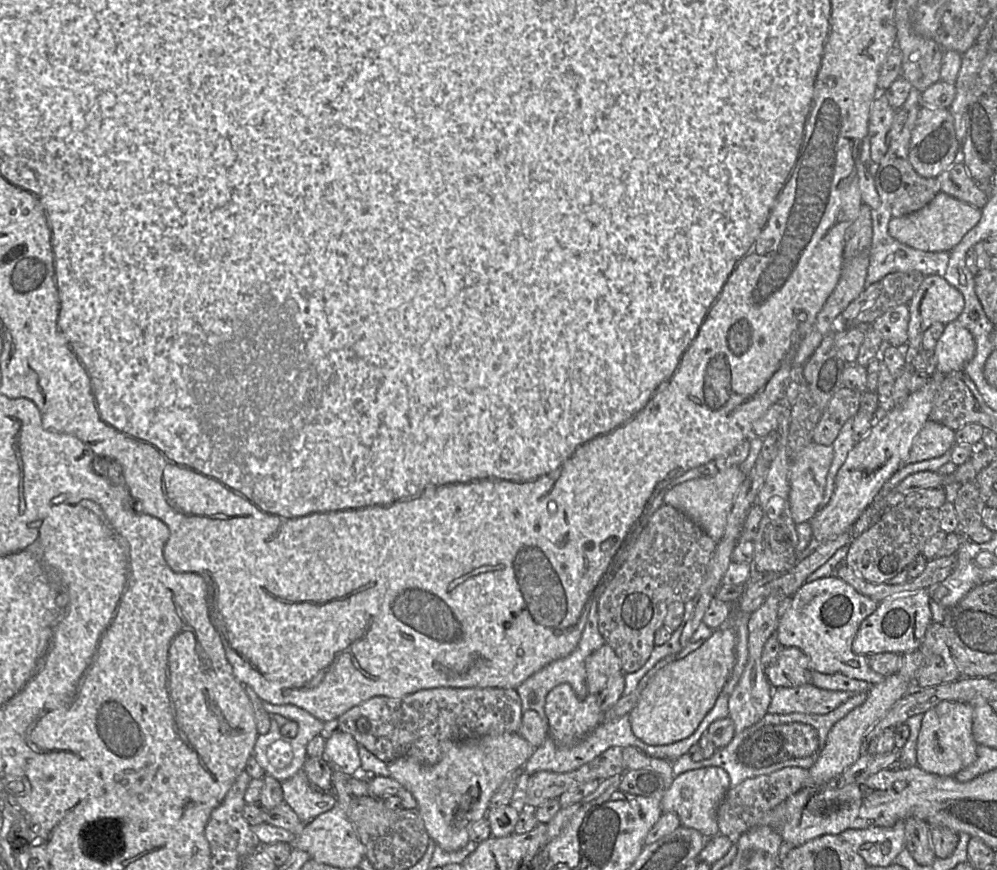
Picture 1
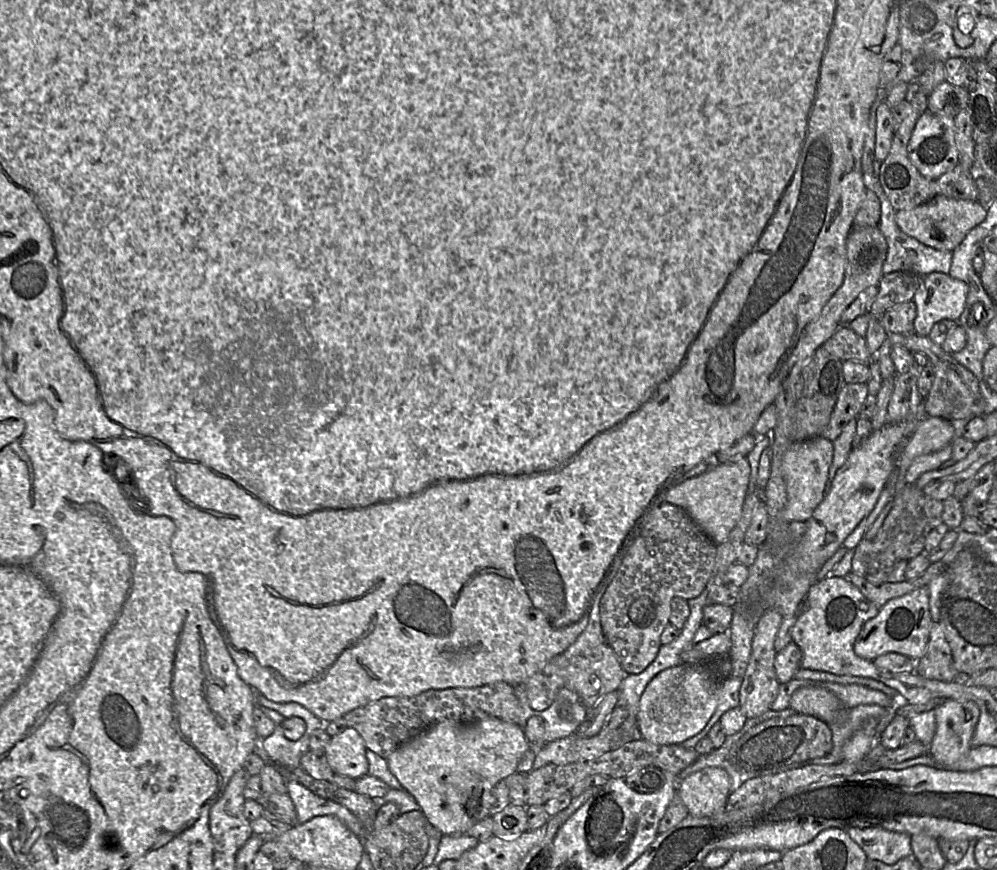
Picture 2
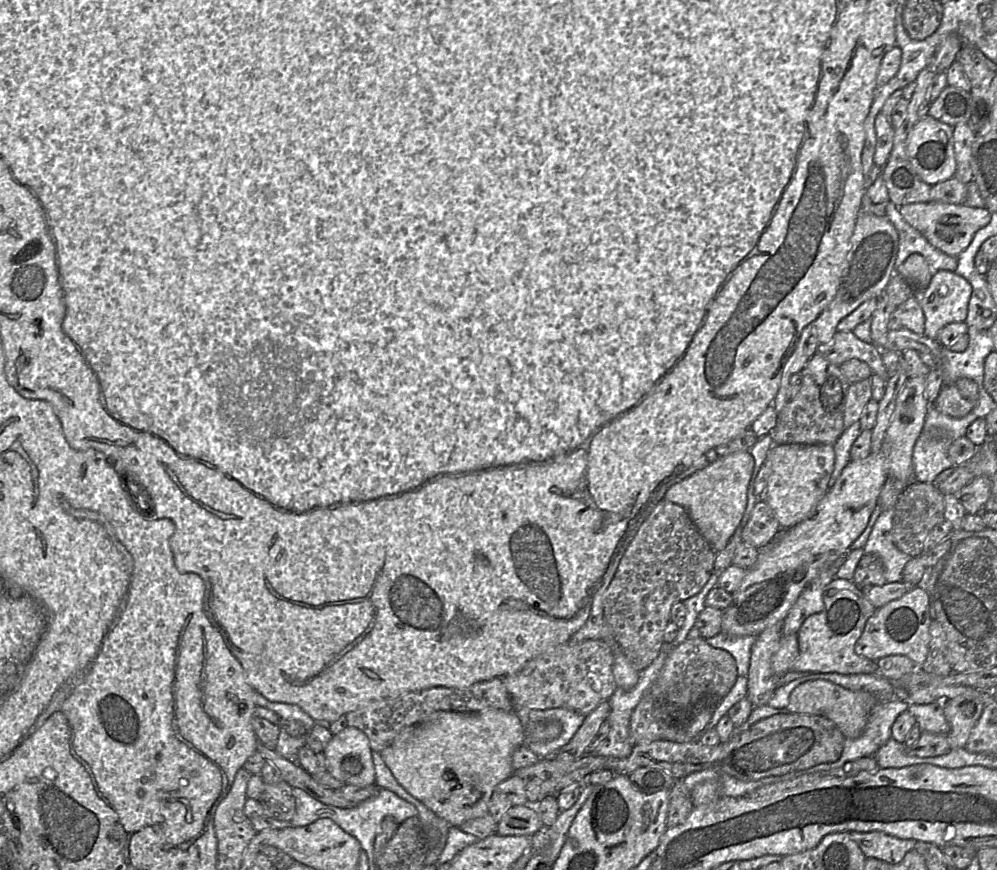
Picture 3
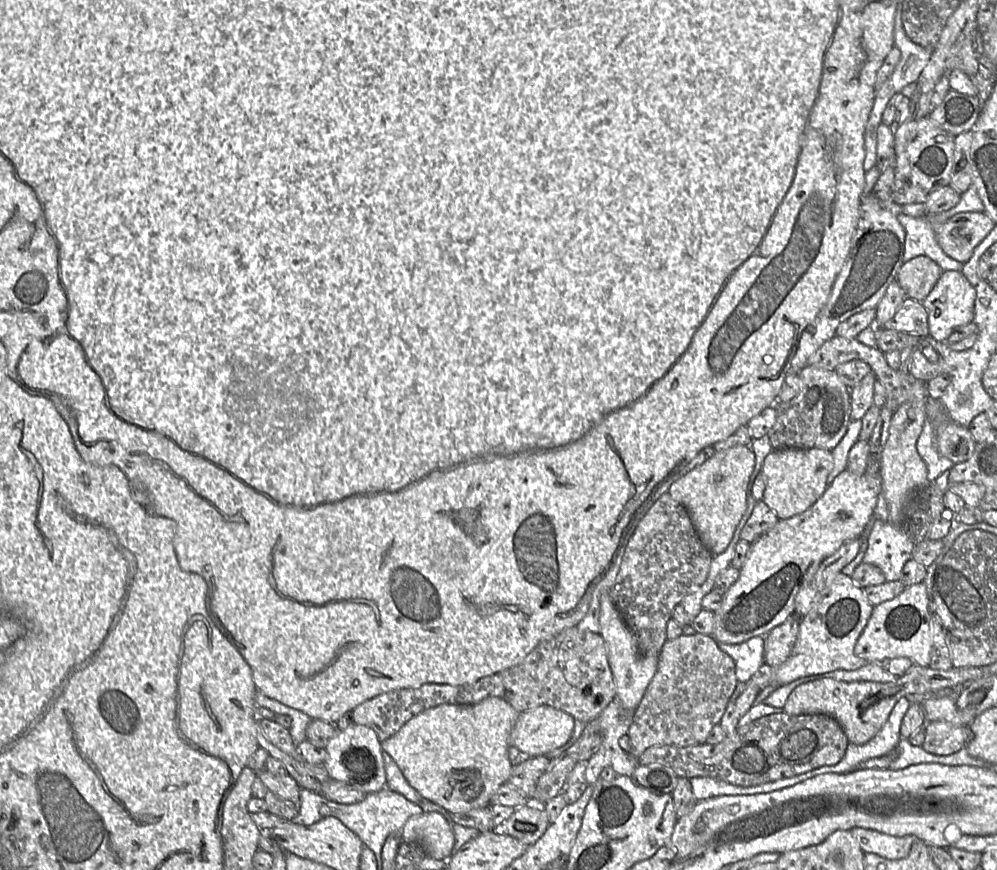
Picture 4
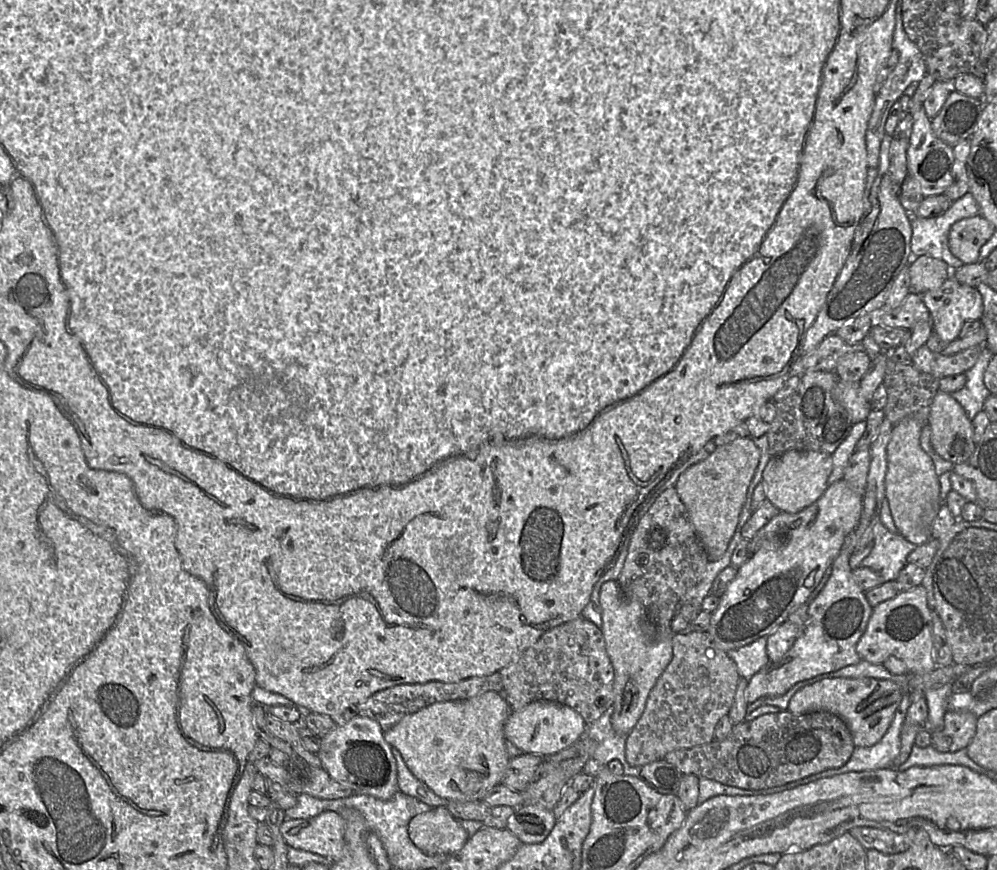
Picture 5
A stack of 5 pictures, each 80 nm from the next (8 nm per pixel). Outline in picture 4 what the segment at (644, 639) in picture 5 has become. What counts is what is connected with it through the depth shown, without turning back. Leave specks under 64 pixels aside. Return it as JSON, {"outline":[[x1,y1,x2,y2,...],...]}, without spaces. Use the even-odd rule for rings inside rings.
{"outline":[[603,591,600,596,599,626,599,634,606,645,607,659,616,686,616,697,626,710,635,711,657,671,658,657,641,654,634,635,614,607,607,591]]}

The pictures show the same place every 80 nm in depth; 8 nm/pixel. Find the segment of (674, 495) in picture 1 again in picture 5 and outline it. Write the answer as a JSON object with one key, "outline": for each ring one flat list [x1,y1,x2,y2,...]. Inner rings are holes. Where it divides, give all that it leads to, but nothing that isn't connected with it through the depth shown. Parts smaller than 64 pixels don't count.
{"outline":[[751,437,718,446,706,459,692,465,678,478,675,489,709,561,720,559,731,541,746,501,748,487,759,464,760,451]]}

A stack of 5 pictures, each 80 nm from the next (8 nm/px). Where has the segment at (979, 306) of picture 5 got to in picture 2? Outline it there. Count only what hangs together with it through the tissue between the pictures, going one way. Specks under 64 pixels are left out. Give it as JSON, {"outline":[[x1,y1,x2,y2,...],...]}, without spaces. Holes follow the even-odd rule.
{"outline":[[932,272,922,277,922,285,913,298,917,309,916,334,926,337,935,323,946,319,957,321,964,311,968,292,964,281,949,274]]}

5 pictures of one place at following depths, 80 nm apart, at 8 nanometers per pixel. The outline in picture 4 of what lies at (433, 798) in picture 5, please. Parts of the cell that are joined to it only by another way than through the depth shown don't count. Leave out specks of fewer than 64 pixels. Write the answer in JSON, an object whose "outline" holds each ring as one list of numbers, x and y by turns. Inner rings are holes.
{"outline":[[383,752,383,760,386,773,386,788,401,794,409,801,418,805,423,812,438,812,445,817,451,826,455,824,455,822,451,819,450,812,424,798,410,786,397,764,387,753]]}

